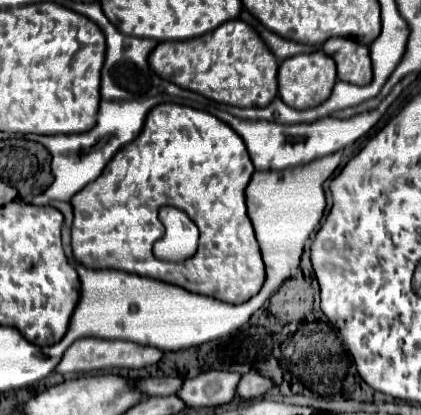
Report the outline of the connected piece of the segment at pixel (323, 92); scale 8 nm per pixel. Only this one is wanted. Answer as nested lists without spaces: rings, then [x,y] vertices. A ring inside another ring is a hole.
[[[322,51],[294,55],[294,57],[284,59],[282,65],[280,65],[280,71],[278,71],[278,85],[280,85],[278,95],[292,109],[312,109],[312,107],[322,105],[330,97],[336,81],[338,81],[336,63],[334,63],[332,57],[324,55]]]

